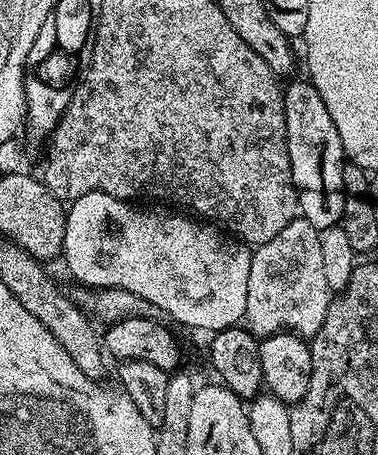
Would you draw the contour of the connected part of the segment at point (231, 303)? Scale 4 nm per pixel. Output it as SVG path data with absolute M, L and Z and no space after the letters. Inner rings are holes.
M92 190L68 203L63 259L77 284L85 288L110 286L135 292L135 296L151 300L162 315L170 314L175 321L194 326L197 330L216 332L238 325L247 308L247 276L251 276L253 250L236 237L196 217L181 212L156 214L153 210L136 210L133 206L136 205L132 201L116 198L101 190Z

